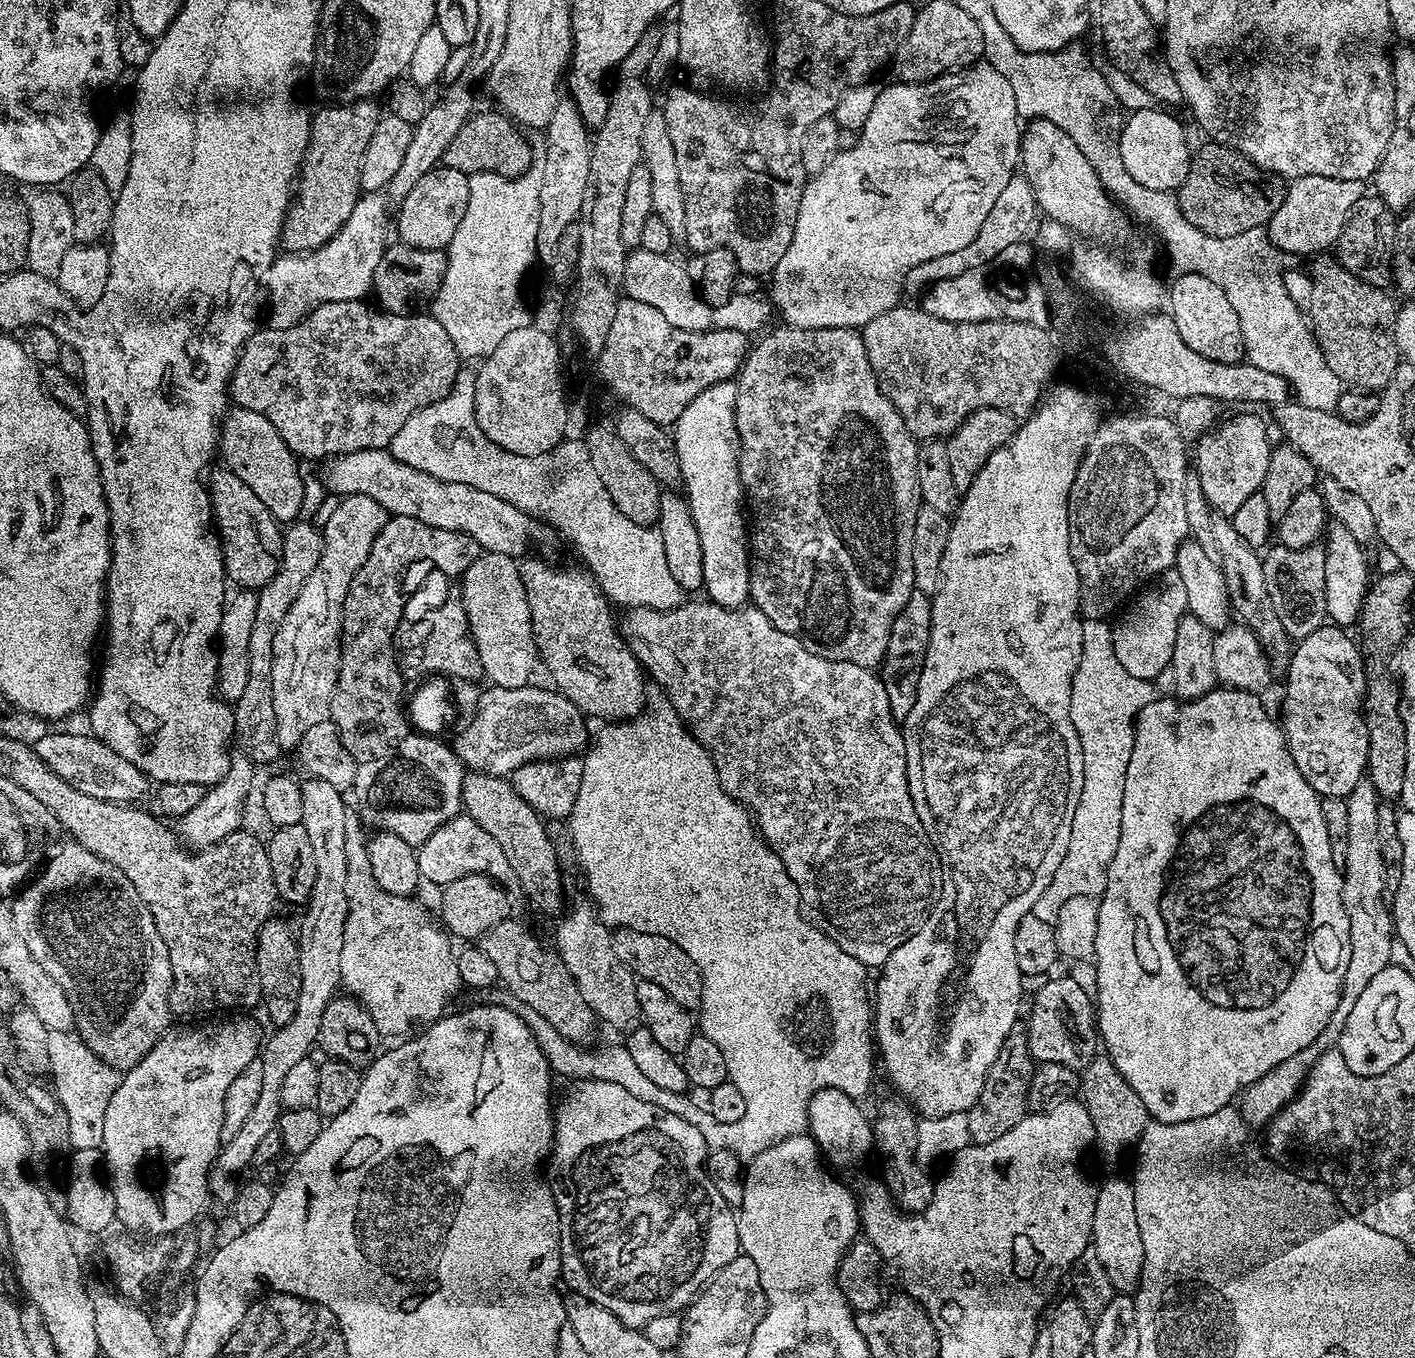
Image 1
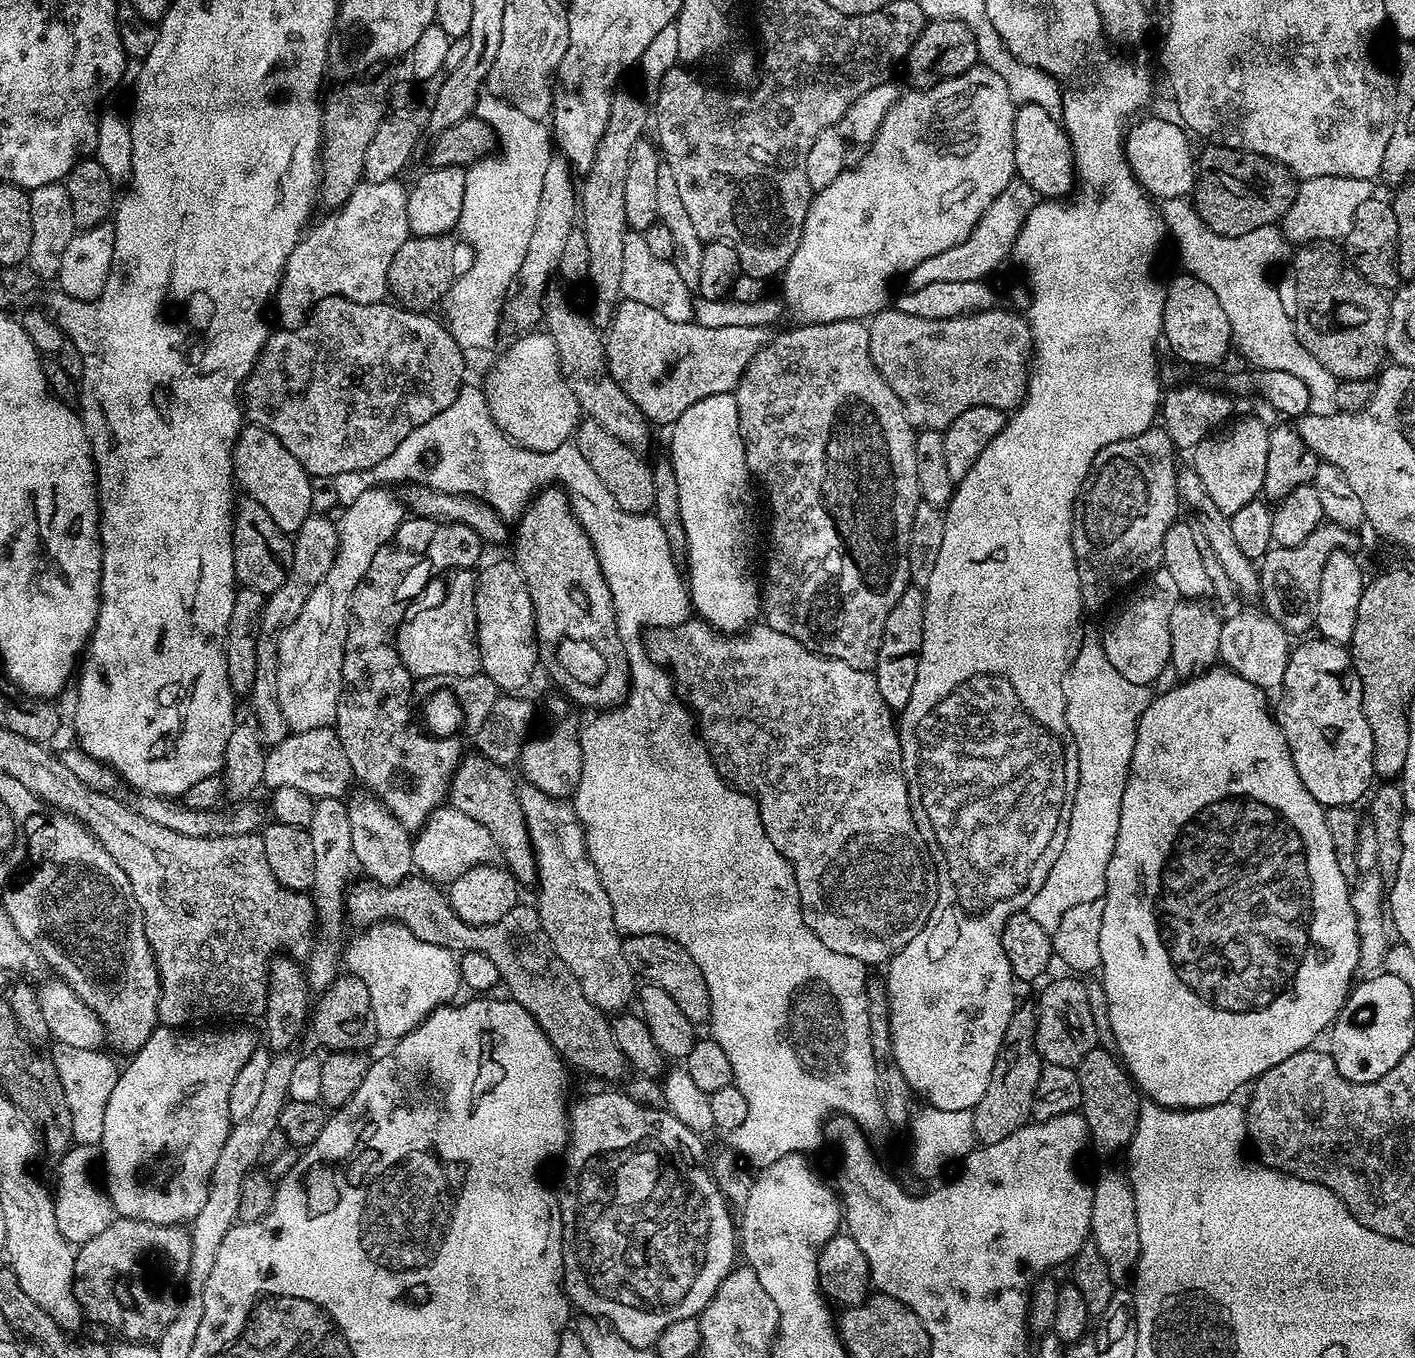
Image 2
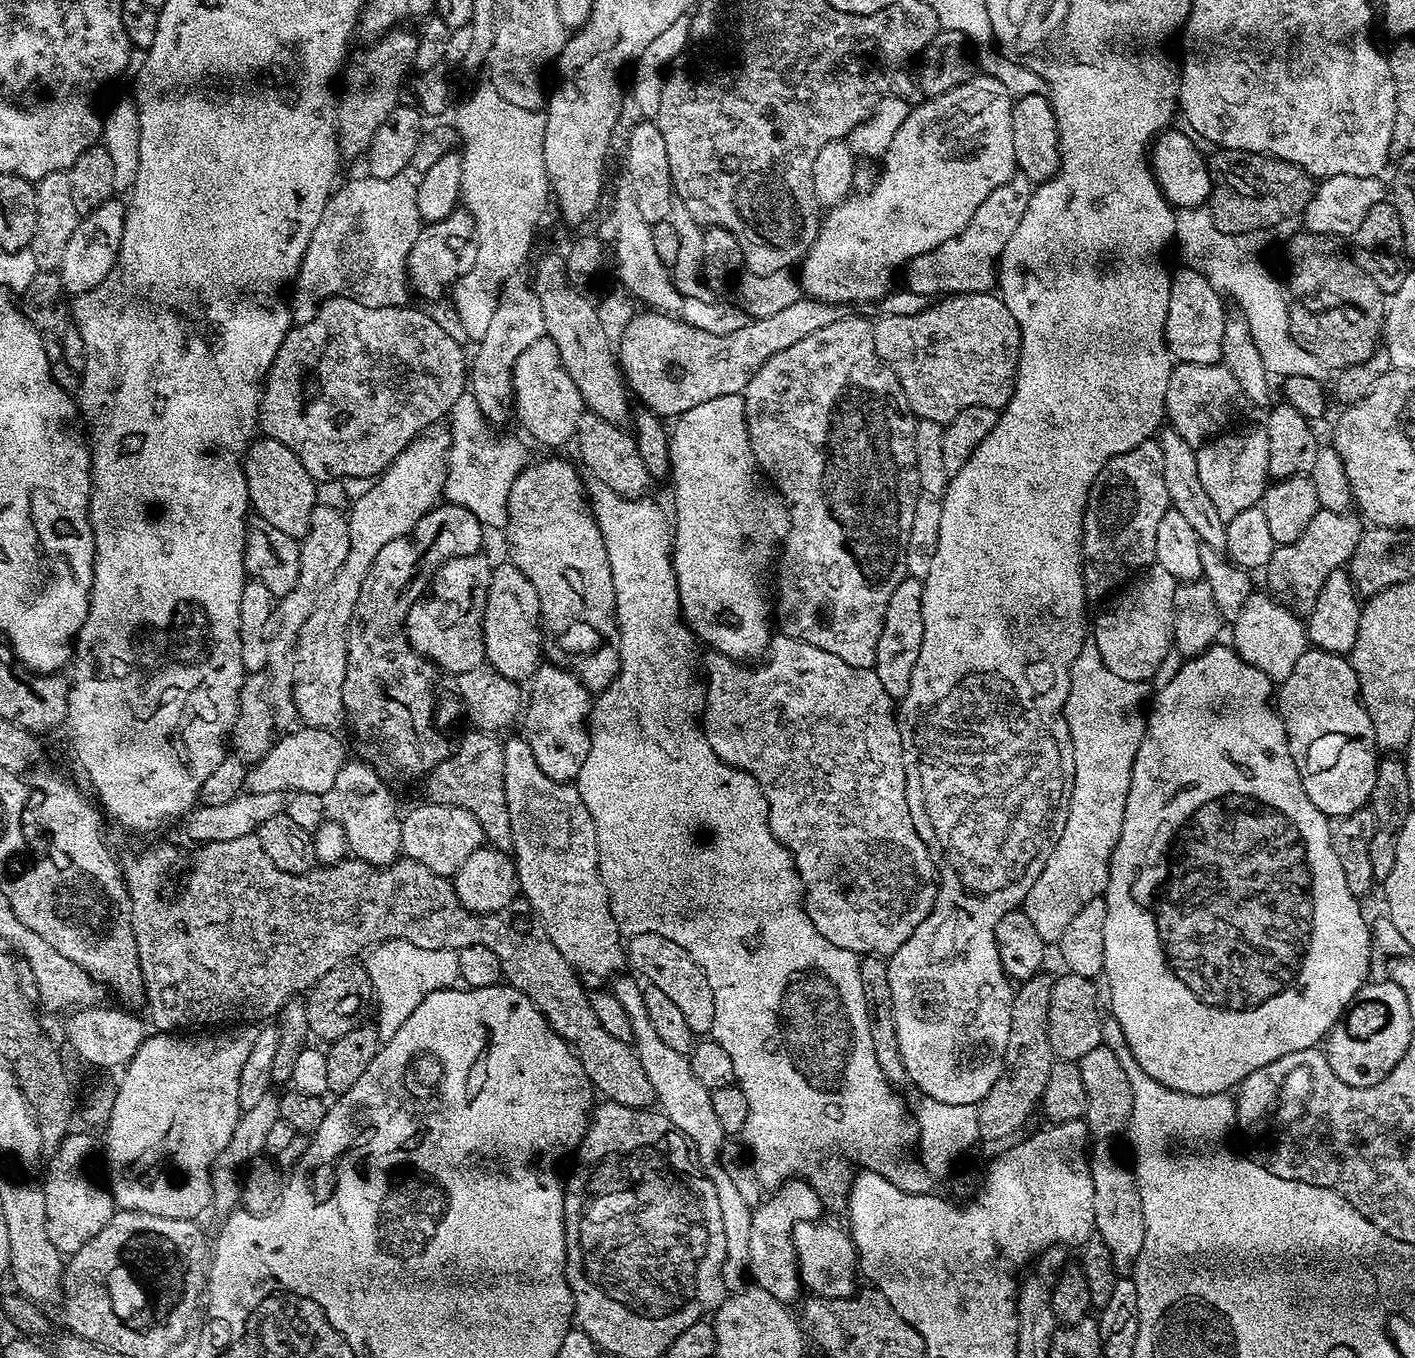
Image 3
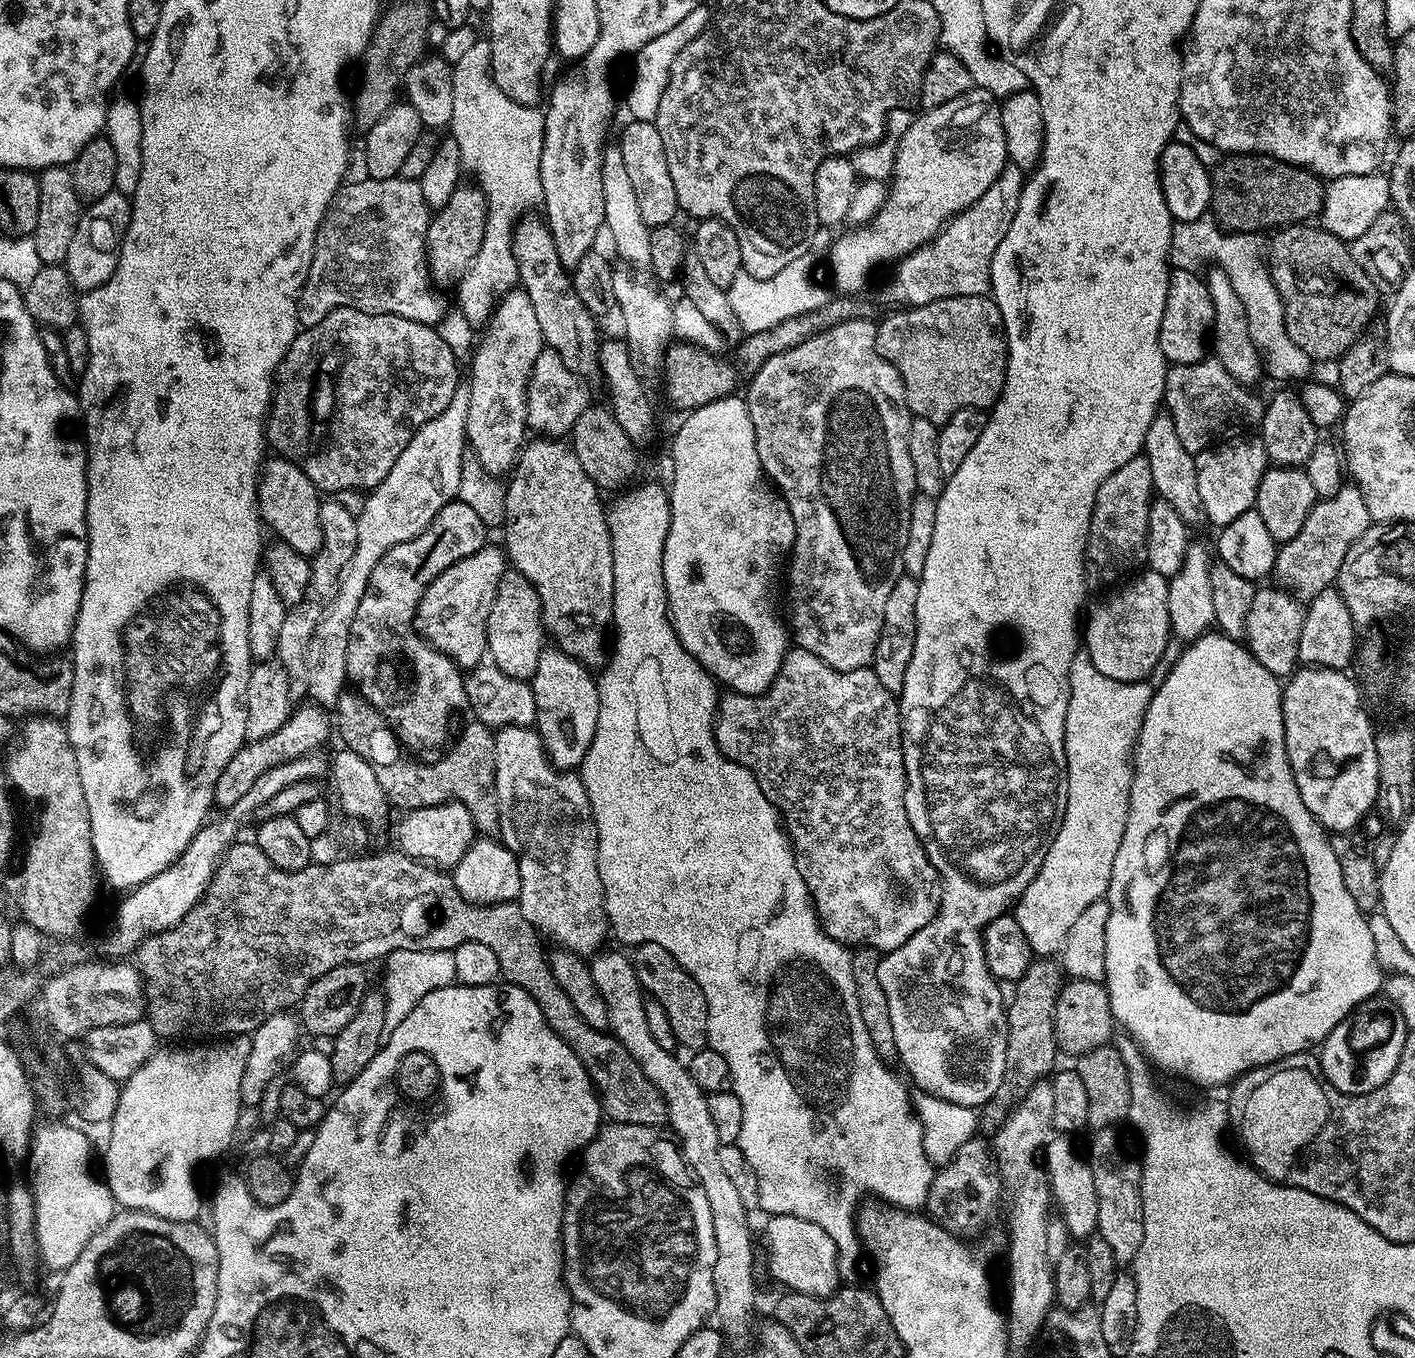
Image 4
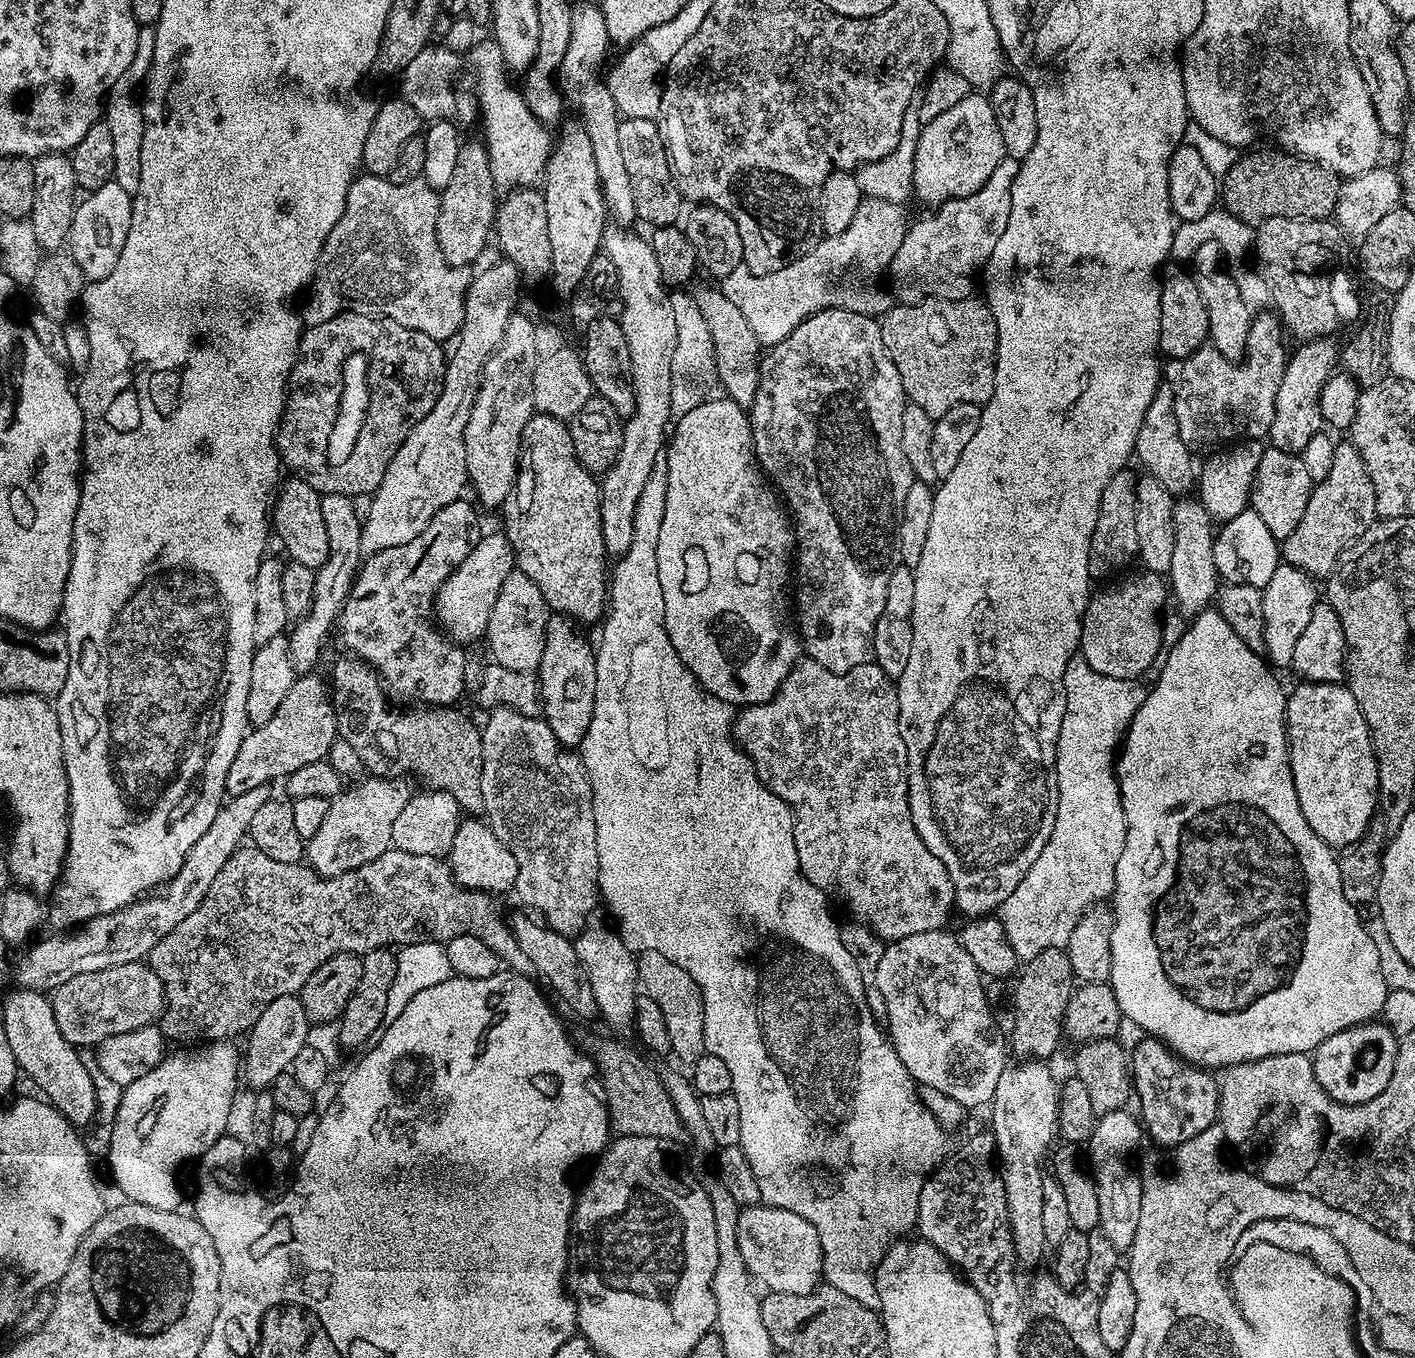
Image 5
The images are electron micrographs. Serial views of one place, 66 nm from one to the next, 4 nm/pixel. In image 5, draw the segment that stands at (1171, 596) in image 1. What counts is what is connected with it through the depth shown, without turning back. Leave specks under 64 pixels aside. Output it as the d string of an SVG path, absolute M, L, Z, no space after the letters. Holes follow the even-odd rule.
M1139 570L1133 576L1117 582L1113 588L1104 588L1095 593L1088 601L1088 609L1084 611L1080 626L1079 655L1083 656L1098 674L1106 674L1106 678L1126 678L1135 680L1143 677L1143 672L1151 664L1157 663L1156 655L1160 646L1160 622L1165 611L1164 599L1170 596L1170 588L1165 577L1158 572Z

